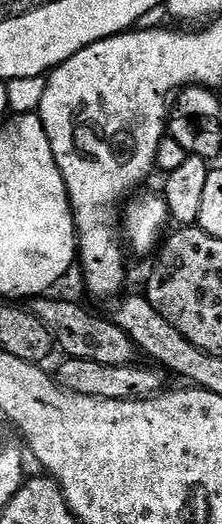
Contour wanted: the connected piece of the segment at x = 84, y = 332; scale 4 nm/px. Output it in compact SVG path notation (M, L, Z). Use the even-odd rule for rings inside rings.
M35 297L29 300L28 310L48 329L57 350L63 351L63 356L84 361L100 361L100 365L134 365L139 362L140 352L137 345L113 319L90 315L88 308L81 307L78 303L69 303L66 299L50 298L54 297Z

